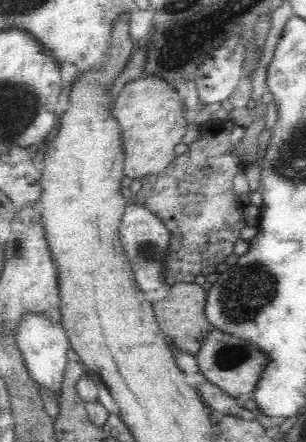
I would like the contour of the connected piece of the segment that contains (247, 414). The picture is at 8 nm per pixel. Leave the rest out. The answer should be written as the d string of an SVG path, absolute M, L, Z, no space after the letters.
M208 381L196 385L195 391L200 401L207 404L210 409L221 412L223 415L230 414L244 420L256 419L252 412L238 404L236 397L228 396L223 390Z

